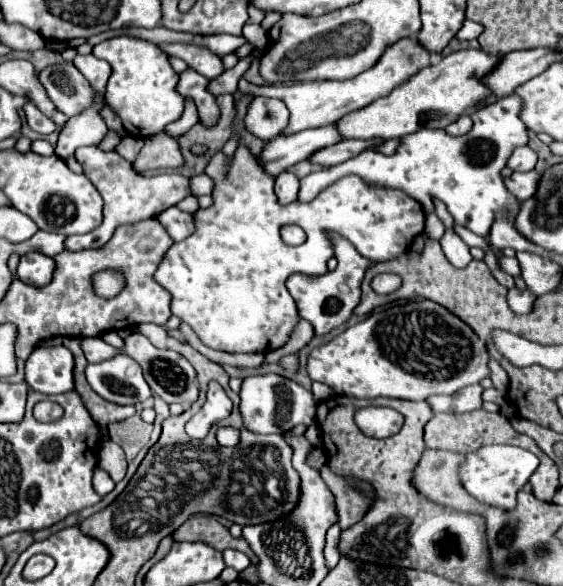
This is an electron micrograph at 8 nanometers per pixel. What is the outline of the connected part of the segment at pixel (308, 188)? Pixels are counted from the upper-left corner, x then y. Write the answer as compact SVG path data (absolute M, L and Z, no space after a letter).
M511 93L495 103L479 109L473 115L473 129L463 137L451 137L443 129L437 131L417 131L413 135L403 137L401 147L395 155L383 155L377 151L363 151L361 155L317 173L311 173L301 179L297 201L311 201L321 189L329 183L345 175L359 175L367 183L381 187L397 187L405 191L409 197L417 199L425 213L433 211L433 199L441 199L447 205L447 211L455 219L455 223L471 229L473 233L487 237L495 215L501 209L509 209L511 215L517 215L519 203L509 195L507 187L503 187L501 169L505 167L505 159L509 151L515 147L527 145L527 125L521 121L523 99L517 93Z

